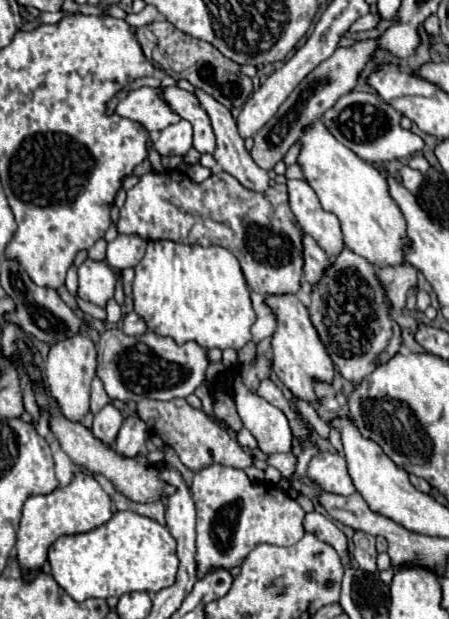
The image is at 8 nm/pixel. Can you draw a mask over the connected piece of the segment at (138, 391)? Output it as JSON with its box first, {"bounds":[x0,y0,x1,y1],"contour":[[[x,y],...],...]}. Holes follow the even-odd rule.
{"bounds":[97,328,211,402],"contour":[[[111,328],[101,336],[97,352],[97,374],[103,380],[107,394],[123,402],[137,402],[139,396],[165,402],[173,398],[187,398],[195,392],[195,388],[199,388],[205,382],[205,374],[211,364],[207,348],[195,342],[175,344],[175,340],[157,336],[153,332],[145,332],[141,336],[125,336],[119,328]],[[111,336],[115,336],[121,342],[121,350],[109,362],[105,362],[103,348]]]}

